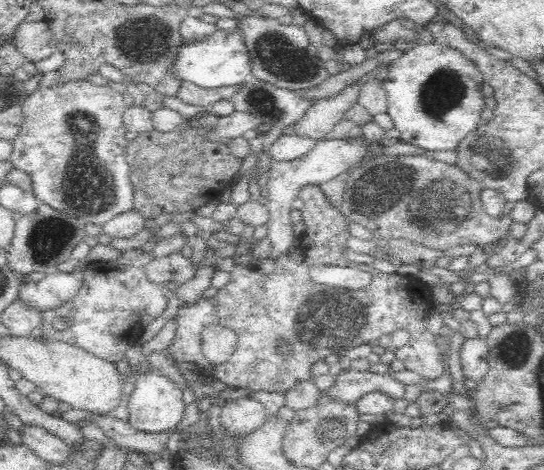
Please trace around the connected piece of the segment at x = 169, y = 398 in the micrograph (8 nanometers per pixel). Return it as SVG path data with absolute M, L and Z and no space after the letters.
M147 360L140 365L141 370L131 375L133 390L127 398L127 424L141 432L163 432L171 430L179 424L183 416L185 404L183 403L181 389L177 384L161 374L161 370Z

